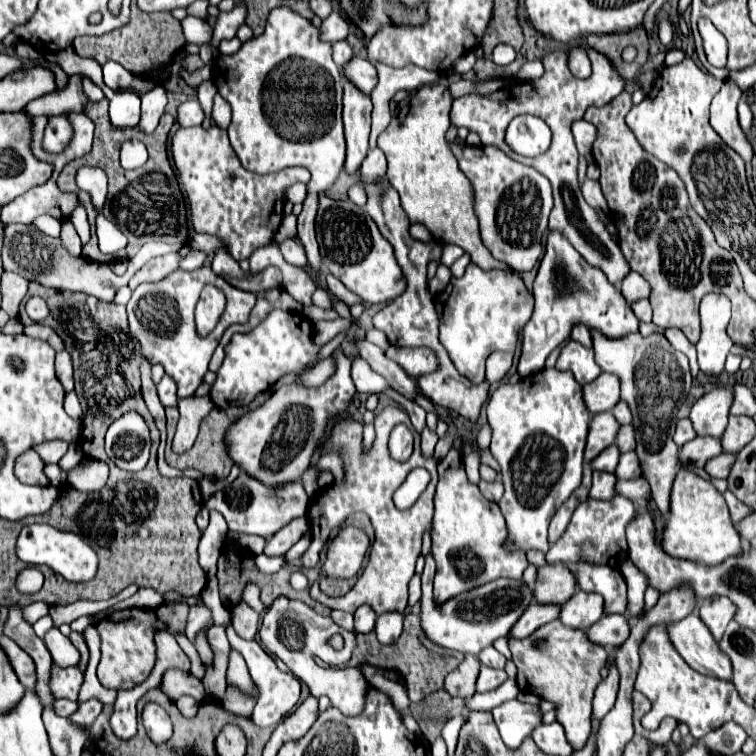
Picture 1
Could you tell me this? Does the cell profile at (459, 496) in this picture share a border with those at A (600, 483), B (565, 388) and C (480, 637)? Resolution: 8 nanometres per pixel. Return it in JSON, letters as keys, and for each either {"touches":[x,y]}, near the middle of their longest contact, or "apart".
{"A":"apart","B":{"touches":[507,532]},"C":{"touches":[466,589]}}

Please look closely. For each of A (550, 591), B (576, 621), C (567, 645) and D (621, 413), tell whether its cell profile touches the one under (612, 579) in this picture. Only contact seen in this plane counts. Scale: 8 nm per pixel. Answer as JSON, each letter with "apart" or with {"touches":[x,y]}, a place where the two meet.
{"A":{"touches":[571,573]},"B":{"touches":[595,593]},"C":"apart","D":"apart"}

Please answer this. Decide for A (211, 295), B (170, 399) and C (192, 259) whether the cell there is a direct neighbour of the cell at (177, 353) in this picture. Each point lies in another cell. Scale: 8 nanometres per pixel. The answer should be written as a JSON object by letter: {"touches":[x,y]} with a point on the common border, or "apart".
{"A":{"touches":[221,314]},"B":{"touches":[175,384]},"C":{"touches":[190,270]}}

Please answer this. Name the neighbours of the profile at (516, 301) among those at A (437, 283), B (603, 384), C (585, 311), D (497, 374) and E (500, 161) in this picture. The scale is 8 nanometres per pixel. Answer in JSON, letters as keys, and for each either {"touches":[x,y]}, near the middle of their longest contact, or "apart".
{"A":{"touches":[443,288]},"B":"apart","C":{"touches":[531,315]},"D":{"touches":[487,358]},"E":{"touches":[515,271]}}

